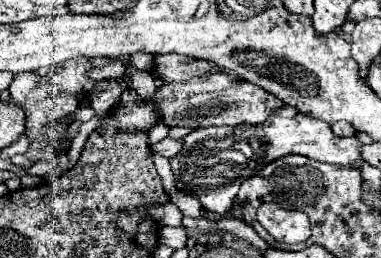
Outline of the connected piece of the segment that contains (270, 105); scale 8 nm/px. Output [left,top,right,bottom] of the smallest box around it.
[156,70,284,128]

